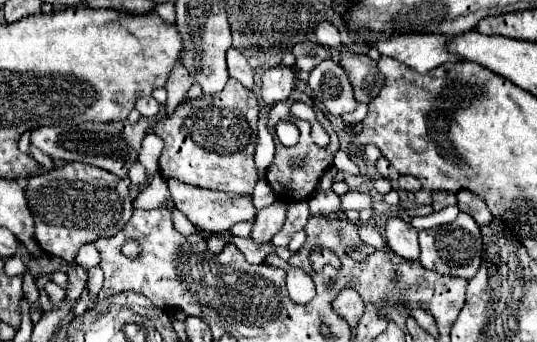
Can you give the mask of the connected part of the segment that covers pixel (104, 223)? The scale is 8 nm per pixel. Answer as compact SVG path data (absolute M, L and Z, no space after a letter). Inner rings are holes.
M70 163L62 169L54 169L28 179L26 199L36 221L36 241L42 247L42 251L46 251L52 257L60 257L68 263L74 261L78 249L84 243L116 235L132 217L132 199L128 193L130 179L126 177L118 181L114 175L104 171L100 179L84 181L90 177L90 173L90 167ZM102 181L116 183L116 187L100 187Z

